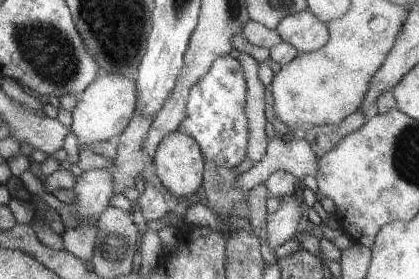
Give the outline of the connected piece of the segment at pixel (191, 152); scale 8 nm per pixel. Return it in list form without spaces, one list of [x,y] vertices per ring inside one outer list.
[[[175,131],[165,135],[153,155],[155,175],[175,200],[195,196],[202,182],[204,160],[189,135]]]

